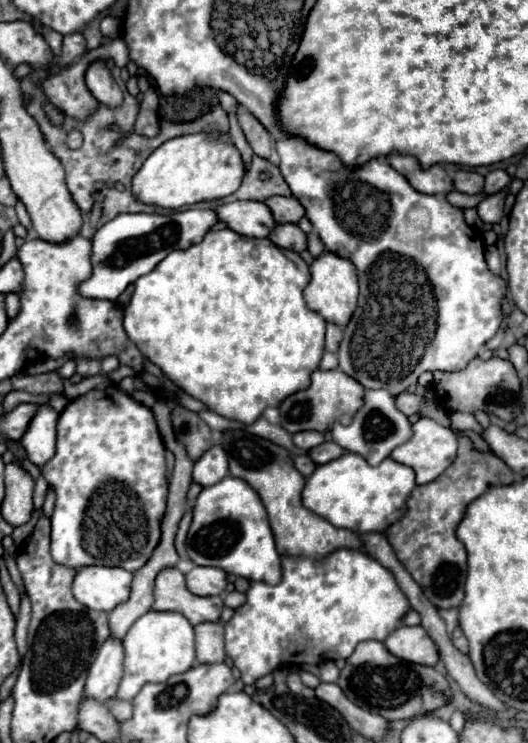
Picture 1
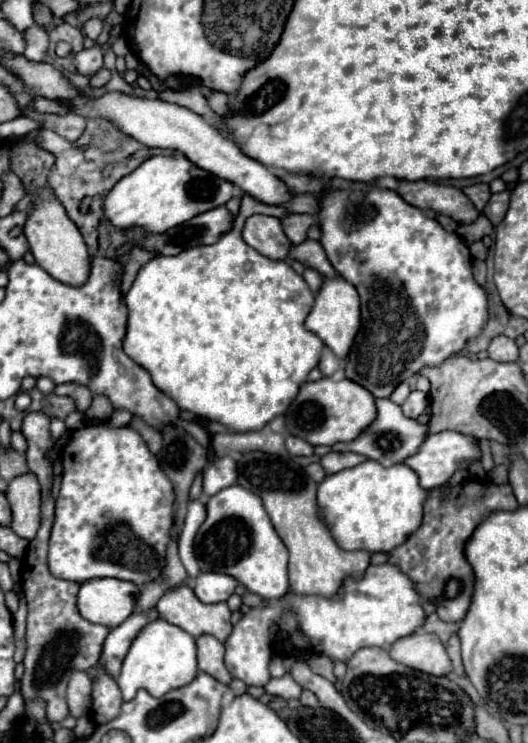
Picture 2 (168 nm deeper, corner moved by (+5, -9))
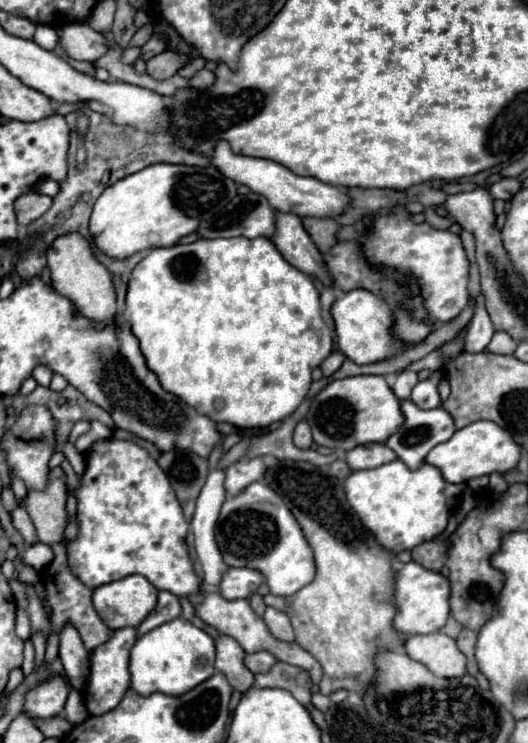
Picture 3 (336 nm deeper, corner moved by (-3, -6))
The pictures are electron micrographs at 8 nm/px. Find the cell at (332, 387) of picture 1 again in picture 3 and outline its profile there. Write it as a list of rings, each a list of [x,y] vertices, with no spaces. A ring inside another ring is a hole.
[[[350,376],[330,382],[312,398],[306,420],[316,444],[348,452],[362,444],[386,442],[404,424],[404,414],[384,376]]]

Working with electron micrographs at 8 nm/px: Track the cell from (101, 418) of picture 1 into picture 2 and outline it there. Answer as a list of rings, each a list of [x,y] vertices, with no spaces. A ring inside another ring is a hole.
[[[88,423],[88,425],[70,433],[68,443],[60,451],[60,461],[62,461],[62,483],[60,483],[60,493],[56,499],[54,525],[52,525],[52,533],[50,533],[50,541],[48,541],[50,573],[58,579],[76,581],[76,583],[84,583],[84,581],[90,581],[96,577],[114,577],[114,579],[132,581],[138,587],[148,583],[148,579],[156,579],[156,575],[160,575],[160,567],[164,567],[164,551],[168,545],[168,531],[172,529],[172,513],[174,513],[172,505],[174,505],[176,497],[174,497],[174,487],[172,487],[170,479],[164,475],[164,471],[160,471],[156,455],[146,447],[140,433],[130,425],[112,427],[110,423]]]

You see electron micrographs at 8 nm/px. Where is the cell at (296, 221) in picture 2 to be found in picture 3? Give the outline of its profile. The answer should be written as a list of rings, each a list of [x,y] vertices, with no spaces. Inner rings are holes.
[[[302,218],[306,232],[318,246],[318,250],[324,254],[328,252],[334,244],[338,244],[336,232],[340,230],[340,224],[336,220],[316,220],[316,218]]]

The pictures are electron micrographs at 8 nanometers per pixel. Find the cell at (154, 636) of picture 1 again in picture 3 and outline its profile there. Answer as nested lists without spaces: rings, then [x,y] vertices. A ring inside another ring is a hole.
[[[176,618],[142,634],[136,640],[130,654],[130,674],[132,674],[130,686],[140,696],[150,696],[154,692],[162,692],[168,696],[182,696],[184,692],[190,692],[216,672],[214,660],[216,660],[214,640],[204,630],[194,626],[190,620]]]

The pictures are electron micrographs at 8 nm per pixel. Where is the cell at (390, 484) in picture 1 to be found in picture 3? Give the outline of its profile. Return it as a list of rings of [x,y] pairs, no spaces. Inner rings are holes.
[[[394,460],[372,470],[352,472],[344,482],[344,492],[348,496],[348,502],[360,516],[362,524],[376,536],[378,544],[382,544],[386,550],[392,550],[396,554],[402,550],[412,550],[414,546],[442,534],[446,530],[450,510],[458,504],[464,488],[466,484],[446,482],[442,472],[432,464],[422,464],[418,470],[410,470],[402,460]]]

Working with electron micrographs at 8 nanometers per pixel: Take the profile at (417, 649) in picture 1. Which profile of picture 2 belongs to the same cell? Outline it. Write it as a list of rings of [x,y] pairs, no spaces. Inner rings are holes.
[[[416,631],[408,637],[402,637],[390,647],[388,653],[398,663],[404,663],[406,667],[412,667],[416,671],[424,671],[428,675],[440,677],[452,671],[452,661],[448,659],[444,645],[432,633]]]

